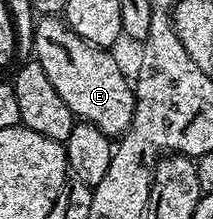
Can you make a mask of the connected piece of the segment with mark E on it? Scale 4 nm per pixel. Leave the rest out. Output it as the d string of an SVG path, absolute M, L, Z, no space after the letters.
M44 16L32 31L34 60L46 72L58 96L66 100L66 108L79 121L94 124L103 134L119 136L132 125L136 111L133 83L120 71L116 58L107 49L82 40L60 16Z

